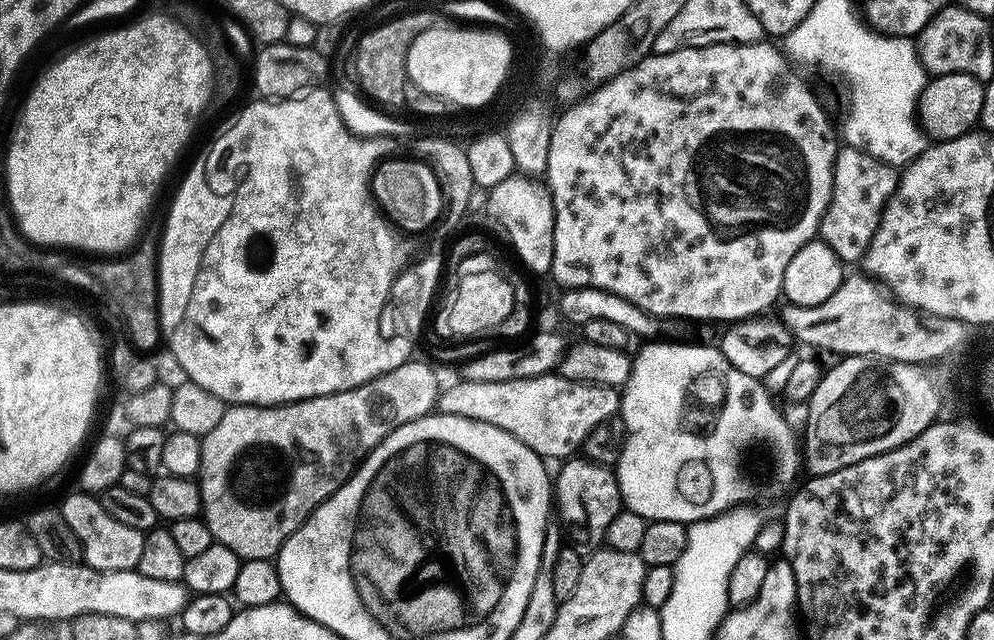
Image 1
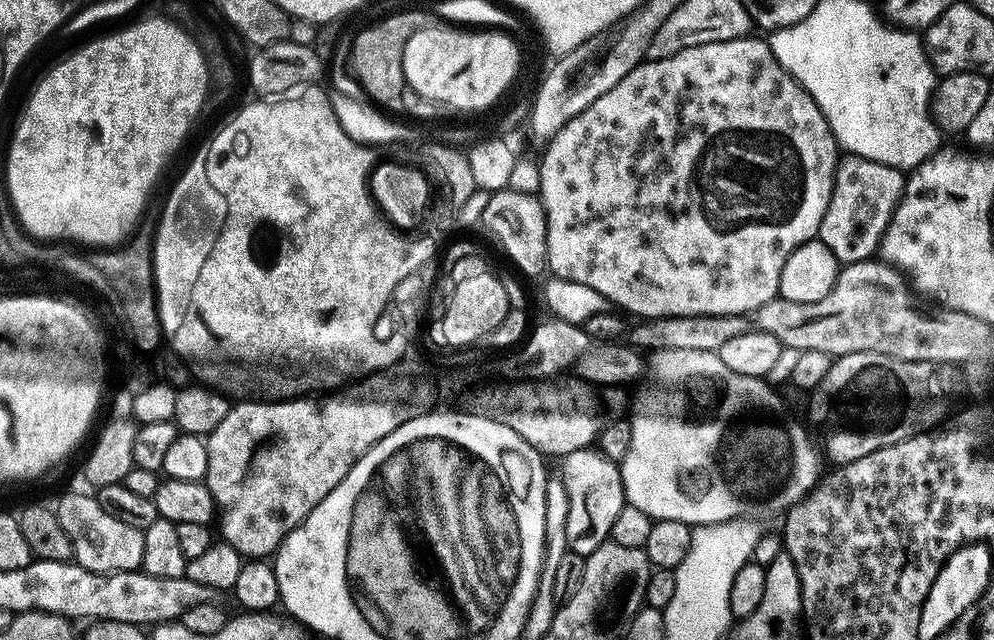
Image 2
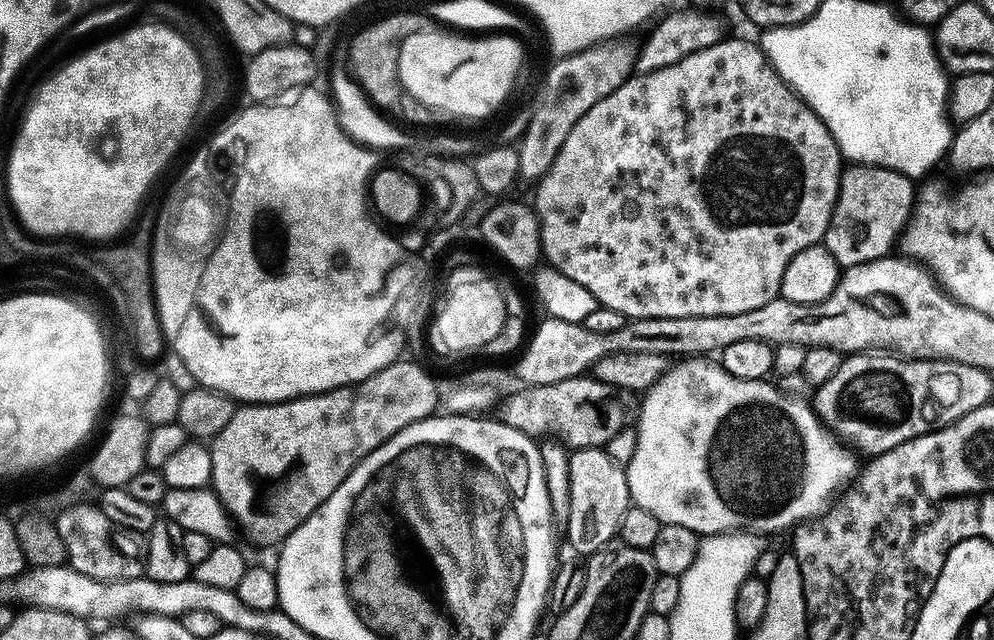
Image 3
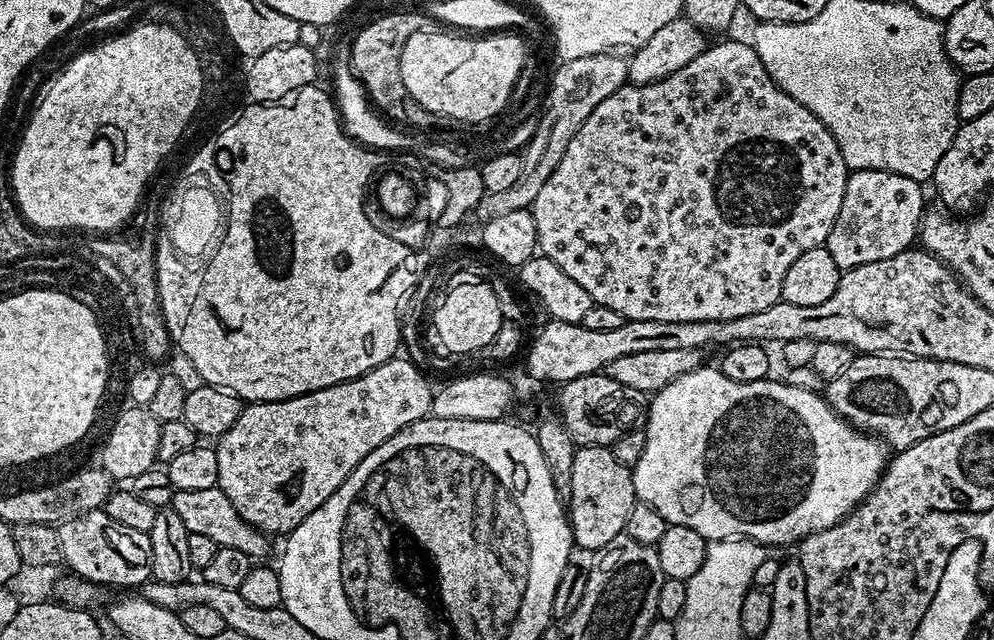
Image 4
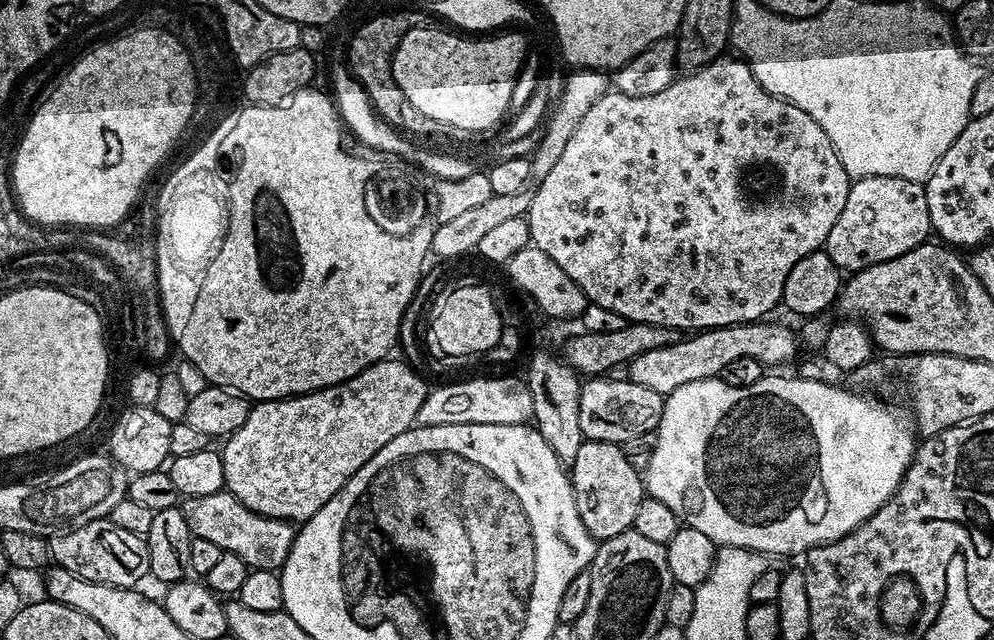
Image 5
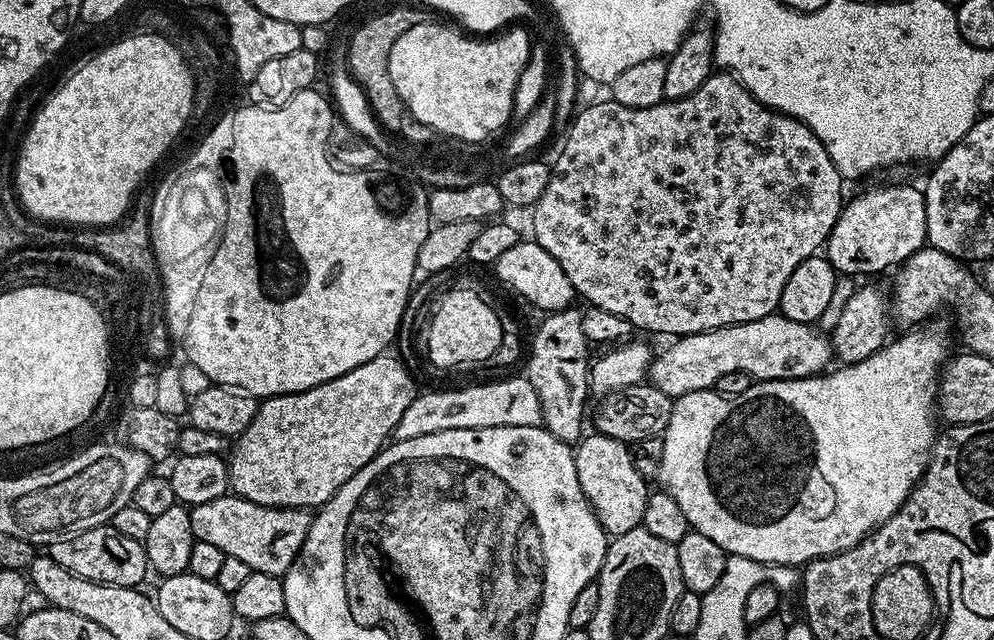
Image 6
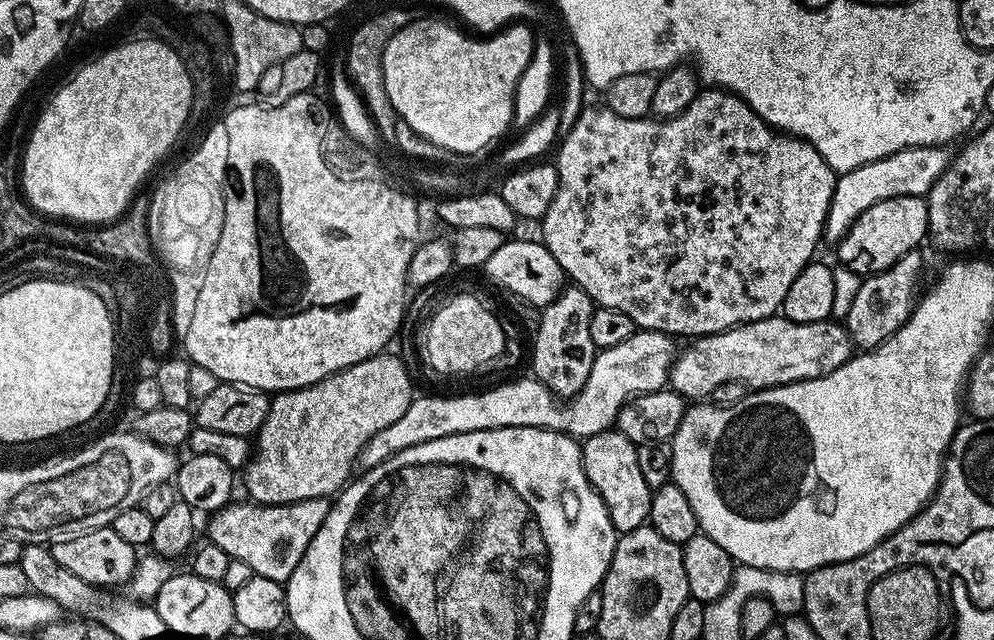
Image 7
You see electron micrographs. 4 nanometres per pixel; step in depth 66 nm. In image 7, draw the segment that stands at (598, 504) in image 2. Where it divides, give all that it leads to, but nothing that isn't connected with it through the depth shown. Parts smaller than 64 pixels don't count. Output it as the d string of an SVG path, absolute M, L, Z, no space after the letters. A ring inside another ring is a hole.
M615 430L594 434L587 437L582 444L586 478L591 482L593 490L602 498L610 514L610 522L620 534L641 528L648 523L652 505L654 490L646 482L646 478L642 478L636 446L633 440L626 438L626 434Z

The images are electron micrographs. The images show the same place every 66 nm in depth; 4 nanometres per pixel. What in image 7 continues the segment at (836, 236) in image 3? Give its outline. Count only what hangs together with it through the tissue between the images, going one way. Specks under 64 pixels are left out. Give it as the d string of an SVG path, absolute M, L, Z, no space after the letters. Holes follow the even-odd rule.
M899 196L898 198L886 198L886 202L878 202L874 206L870 206L870 210L866 210L856 219L850 226L848 233L838 241L840 248L836 252L836 256L841 265L850 270L857 272L861 278L873 276L876 272L886 270L890 266L894 266L894 262L898 262L898 258L902 258L902 254L919 249L920 243L926 240L928 236L928 201L923 196Z

